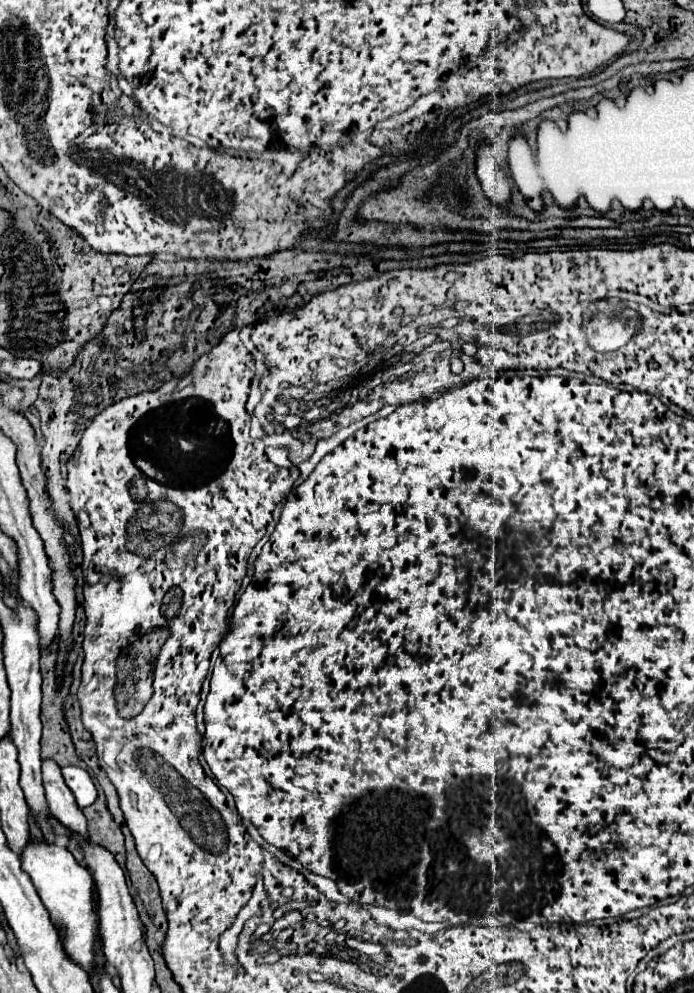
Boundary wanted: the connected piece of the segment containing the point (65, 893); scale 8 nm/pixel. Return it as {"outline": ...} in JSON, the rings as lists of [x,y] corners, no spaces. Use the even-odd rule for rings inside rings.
{"outline":[[[30,841],[26,853],[22,853],[22,869],[30,875],[40,899],[44,901],[50,919],[58,927],[66,927],[64,949],[72,961],[80,963],[86,971],[94,965],[94,941],[98,935],[98,913],[94,909],[94,881],[88,869],[82,869],[70,851],[60,845],[42,845],[42,841]]]}

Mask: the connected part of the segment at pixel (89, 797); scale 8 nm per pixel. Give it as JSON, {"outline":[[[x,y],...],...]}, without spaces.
{"outline":[[[64,767],[62,769],[62,777],[66,781],[66,785],[70,787],[70,791],[76,797],[76,803],[80,809],[92,805],[96,801],[96,787],[90,779],[90,775],[80,769],[80,767]]]}

